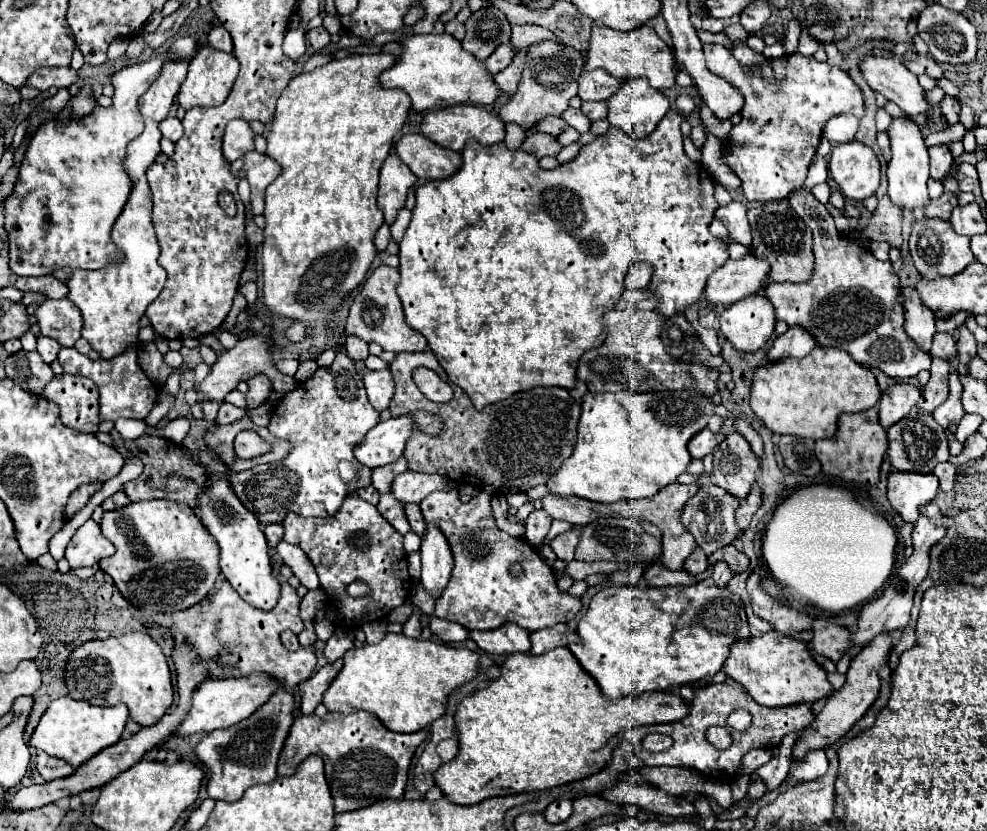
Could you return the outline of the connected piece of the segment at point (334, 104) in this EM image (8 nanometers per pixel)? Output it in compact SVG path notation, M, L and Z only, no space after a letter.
M374 53L374 55L348 55L346 59L334 59L330 63L326 63L324 67L318 67L310 73L300 73L296 75L286 89L282 91L282 95L278 97L278 105L274 111L274 119L266 137L268 149L266 155L272 157L280 167L282 173L268 185L266 189L266 207L264 207L264 219L266 219L266 227L264 227L264 243L262 243L262 275L264 275L264 287L262 287L262 297L264 297L264 305L280 315L280 317L288 317L292 321L302 321L306 325L318 325L324 323L328 325L332 313L348 299L348 295L364 281L374 257L376 257L376 247L374 247L374 235L380 229L380 225L384 223L384 217L380 213L380 207L376 203L378 197L378 173L380 173L380 165L384 163L384 159L388 157L390 149L392 149L392 139L394 135L402 129L406 115L410 111L410 101L408 95L400 89L380 89L378 85L378 73L382 73L386 69L386 65L390 65L394 61L392 55L388 53Z

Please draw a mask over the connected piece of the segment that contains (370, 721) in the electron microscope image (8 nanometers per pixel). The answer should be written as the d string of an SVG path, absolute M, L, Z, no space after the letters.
M336 711L326 717L296 715L278 759L278 775L294 775L306 757L320 755L336 813L362 809L382 799L402 799L412 755L426 735L428 729L416 733L388 731L378 717L368 711L354 711L350 715Z

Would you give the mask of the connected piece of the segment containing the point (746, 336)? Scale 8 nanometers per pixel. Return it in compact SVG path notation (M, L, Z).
M752 293L744 301L736 301L720 315L722 335L738 349L756 353L772 337L774 331L774 309L764 295Z

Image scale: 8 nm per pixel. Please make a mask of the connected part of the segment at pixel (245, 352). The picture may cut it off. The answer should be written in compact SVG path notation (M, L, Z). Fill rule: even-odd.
M246 337L246 339L240 339L240 341L236 343L236 347L226 349L226 351L218 357L218 361L210 367L206 379L198 383L198 391L202 393L204 399L202 399L202 401L196 401L194 405L190 405L192 417L194 417L194 419L202 419L202 415L204 415L204 413L202 413L202 403L204 403L204 401L222 403L224 397L226 397L230 391L234 391L240 381L248 381L252 375L258 375L258 373L268 375L268 379L272 381L274 391L280 393L280 395L284 395L284 393L288 393L288 391L292 391L292 389L296 387L294 377L286 377L286 375L282 375L282 373L276 371L274 363L272 363L272 359L270 359L270 347L268 347L266 339L264 339L264 337Z

